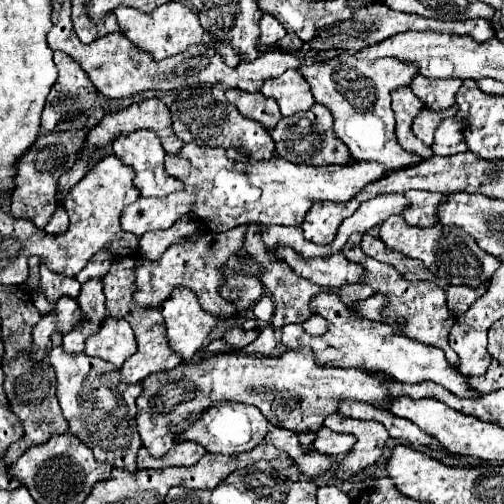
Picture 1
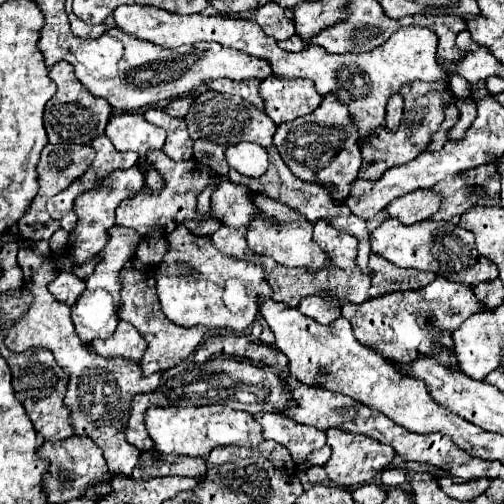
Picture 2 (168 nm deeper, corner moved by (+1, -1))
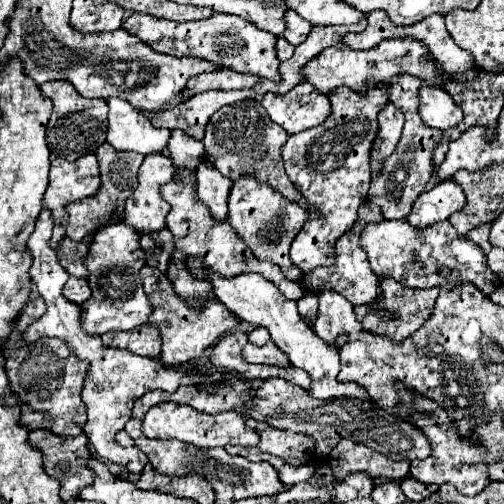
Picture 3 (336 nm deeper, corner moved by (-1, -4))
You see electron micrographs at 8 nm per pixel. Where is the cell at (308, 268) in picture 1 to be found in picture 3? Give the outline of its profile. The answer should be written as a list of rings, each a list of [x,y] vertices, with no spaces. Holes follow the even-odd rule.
[[[239,177],[233,183],[231,195],[229,195],[229,225],[239,233],[239,237],[245,241],[245,245],[253,251],[253,255],[259,261],[273,261],[281,267],[287,279],[299,279],[299,269],[291,263],[287,251],[291,247],[293,237],[307,221],[309,213],[301,207],[279,195],[269,183],[259,183],[255,177]]]

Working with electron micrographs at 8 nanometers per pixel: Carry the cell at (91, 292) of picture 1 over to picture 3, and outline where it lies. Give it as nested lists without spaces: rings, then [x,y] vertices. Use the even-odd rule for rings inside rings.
[[[125,223],[109,225],[99,229],[89,245],[89,253],[85,257],[85,267],[89,271],[89,287],[93,291],[91,299],[87,299],[83,309],[83,329],[91,335],[103,335],[107,331],[131,331],[139,325],[145,325],[153,307],[143,291],[143,281],[139,277],[141,267],[145,265],[145,253],[139,249],[139,233]]]

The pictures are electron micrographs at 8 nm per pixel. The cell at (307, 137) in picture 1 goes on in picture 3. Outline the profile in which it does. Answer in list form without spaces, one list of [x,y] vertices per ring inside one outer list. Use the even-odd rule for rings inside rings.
[[[369,83],[367,95],[359,95],[349,87],[337,87],[329,95],[331,117],[315,129],[289,135],[283,145],[283,165],[291,183],[307,199],[309,219],[291,243],[291,261],[303,275],[311,275],[317,267],[335,263],[335,241],[347,233],[359,205],[367,199],[371,173],[369,155],[377,135],[377,115],[389,103],[389,89],[381,83]]]

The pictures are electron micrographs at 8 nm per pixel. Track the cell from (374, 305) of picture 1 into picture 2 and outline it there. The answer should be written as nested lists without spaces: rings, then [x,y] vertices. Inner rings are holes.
[[[435,278],[431,284],[427,284],[423,290],[411,290],[411,292],[391,292],[377,298],[371,298],[363,304],[343,302],[341,316],[347,318],[353,326],[355,338],[369,348],[375,348],[381,352],[383,358],[407,364],[415,360],[417,356],[435,356],[441,364],[447,364],[451,368],[457,368],[455,354],[451,350],[441,350],[439,344],[435,344],[425,328],[425,320],[433,320],[443,330],[457,330],[463,320],[467,320],[471,314],[485,310],[479,300],[473,294],[471,286],[455,284],[445,278]]]

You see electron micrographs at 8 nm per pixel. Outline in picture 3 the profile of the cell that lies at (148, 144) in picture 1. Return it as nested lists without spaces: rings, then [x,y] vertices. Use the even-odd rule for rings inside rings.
[[[111,97],[109,105],[109,133],[107,143],[119,151],[137,151],[143,155],[161,153],[167,147],[167,129],[155,129],[151,121],[131,103]]]

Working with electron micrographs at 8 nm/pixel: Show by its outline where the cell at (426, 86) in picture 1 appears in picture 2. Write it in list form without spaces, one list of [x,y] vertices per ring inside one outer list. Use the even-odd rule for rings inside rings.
[[[411,82],[407,86],[401,88],[401,96],[405,100],[405,112],[399,124],[397,132],[389,132],[383,128],[377,128],[367,142],[361,146],[361,156],[363,156],[363,166],[359,170],[359,178],[381,178],[381,174],[391,168],[391,166],[399,166],[405,164],[413,158],[419,156],[419,152],[425,150],[425,146],[431,140],[431,134],[437,132],[437,128],[441,126],[443,120],[443,108],[445,108],[445,100],[449,100],[449,96],[453,96],[449,84],[441,84],[441,82]]]

